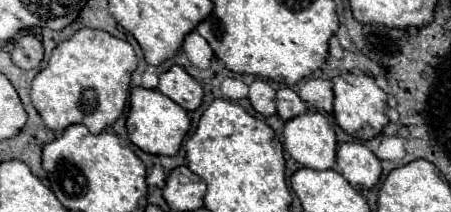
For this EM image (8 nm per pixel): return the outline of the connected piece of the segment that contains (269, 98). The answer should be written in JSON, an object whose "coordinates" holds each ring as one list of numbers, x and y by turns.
{"coordinates":[[255,80,249,86,249,102,253,110,261,116,273,116,275,114,275,90,265,80]]}

